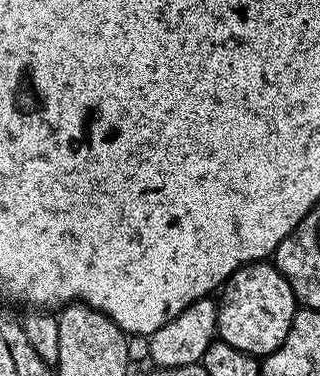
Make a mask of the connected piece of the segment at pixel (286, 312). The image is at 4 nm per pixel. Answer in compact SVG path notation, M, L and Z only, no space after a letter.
M273 261L250 262L240 267L232 277L226 279L221 294L217 332L221 341L232 344L232 348L240 348L240 352L255 356L270 354L284 344L296 313L296 303L288 280L284 280Z

